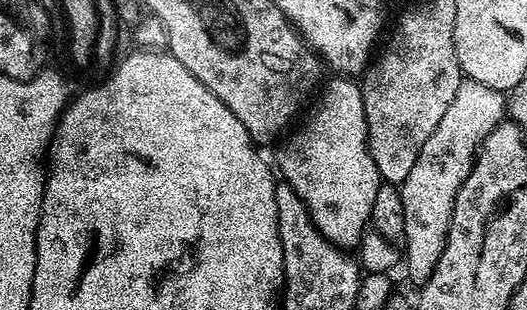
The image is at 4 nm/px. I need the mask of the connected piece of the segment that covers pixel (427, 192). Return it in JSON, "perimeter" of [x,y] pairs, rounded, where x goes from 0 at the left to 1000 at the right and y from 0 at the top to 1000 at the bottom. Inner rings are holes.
{"perimeter":[[[880,252],[867,287],[867,313],[860,313],[852,352],[844,352],[844,377],[837,377],[829,416],[822,416],[814,455],[799,468],[799,494],[791,494],[791,519],[776,571],[769,571],[757,603],[767,665],[763,768],[772,777],[772,887],[787,919],[808,913],[829,868],[829,842],[844,803],[867,623],[882,571],[890,571],[909,471],[922,455],[928,429],[935,429],[941,403],[956,394],[964,345],[956,297]]]}

